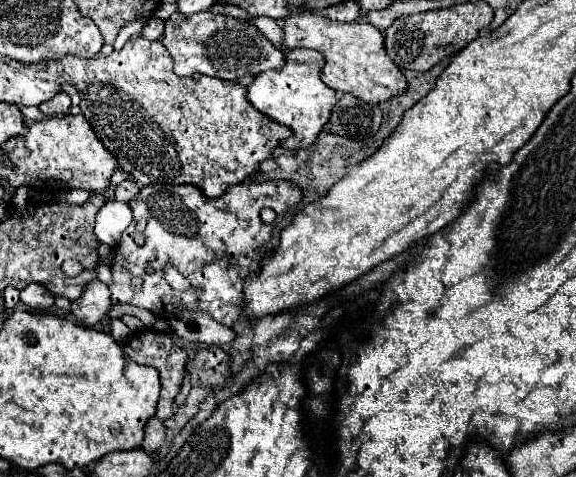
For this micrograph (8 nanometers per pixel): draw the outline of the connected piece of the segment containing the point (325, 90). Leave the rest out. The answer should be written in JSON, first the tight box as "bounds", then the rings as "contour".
{"bounds":[247,18,337,150],"contour":[[[253,18],[253,24],[261,30],[285,56],[285,66],[281,70],[267,70],[261,72],[253,84],[247,88],[247,98],[253,104],[253,108],[261,110],[271,120],[287,126],[293,130],[293,140],[281,142],[281,146],[299,150],[313,144],[321,132],[321,128],[329,122],[331,110],[337,104],[337,92],[323,84],[321,70],[325,66],[325,58],[317,50],[291,50],[284,49],[281,41],[283,30],[281,26],[271,18]]]}

